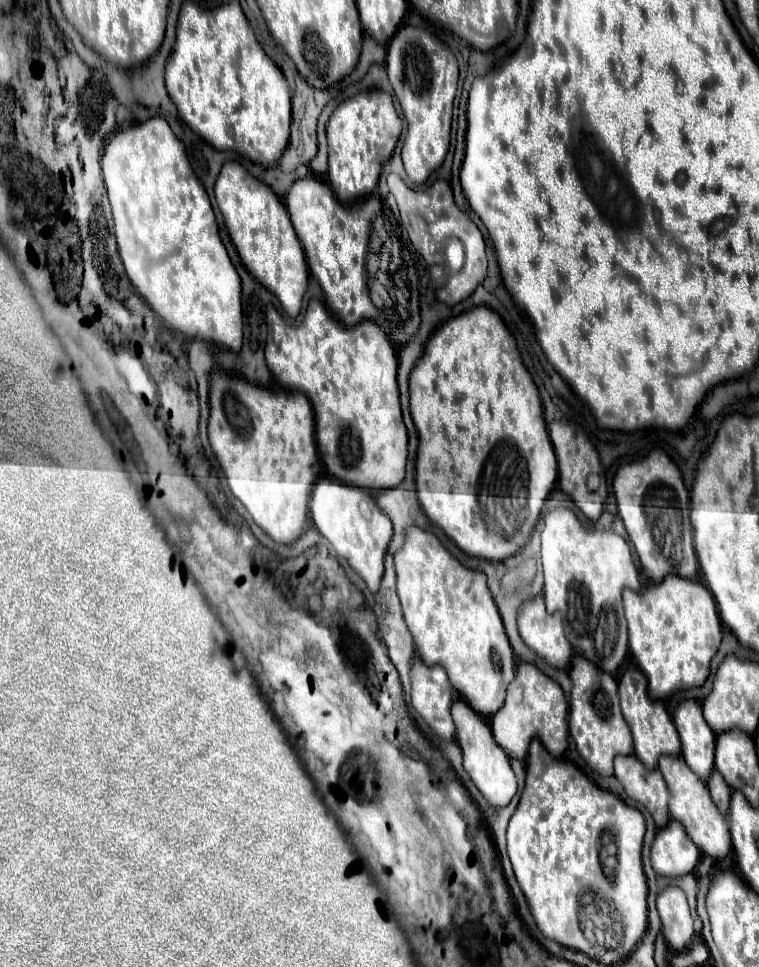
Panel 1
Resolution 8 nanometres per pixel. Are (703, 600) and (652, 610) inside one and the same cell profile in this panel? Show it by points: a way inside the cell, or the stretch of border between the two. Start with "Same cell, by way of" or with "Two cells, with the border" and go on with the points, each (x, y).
Same cell, by way of (675, 587), (662, 591)

